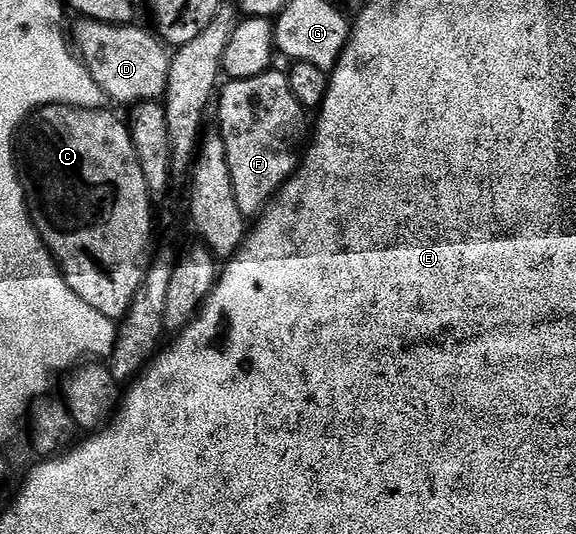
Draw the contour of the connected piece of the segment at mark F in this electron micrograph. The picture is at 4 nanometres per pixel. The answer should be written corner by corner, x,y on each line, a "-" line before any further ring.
269,69
258,77
225,82
218,91
218,130
226,145
226,161
230,161
230,181
234,181
238,209
242,209
246,217
263,215
265,207
276,198
285,181
295,175
302,162
302,144
310,131
310,119
308,123
304,116
306,109
298,97
294,97
287,74
276,70

